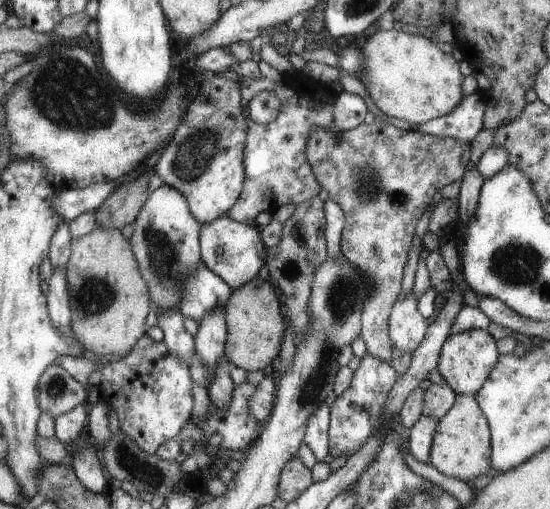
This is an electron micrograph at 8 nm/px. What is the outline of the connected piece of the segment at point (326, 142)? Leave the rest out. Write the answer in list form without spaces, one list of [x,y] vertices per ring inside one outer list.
[[[374,118],[371,124],[362,122],[353,129],[338,131],[336,134],[324,127],[316,127],[307,136],[306,159],[310,163],[312,174],[315,175],[316,182],[328,192],[329,199],[341,208],[345,218],[339,241],[343,257],[357,271],[364,273],[372,285],[371,293],[364,301],[359,316],[359,336],[368,354],[384,359],[387,363],[391,362],[394,348],[388,334],[387,318],[390,316],[391,306],[400,294],[402,268],[404,262],[407,262],[406,256],[410,240],[413,239],[416,220],[428,206],[432,192],[454,180],[460,180],[465,173],[469,150],[469,144],[458,139],[422,134],[416,129],[402,130],[384,124],[378,118]]]

